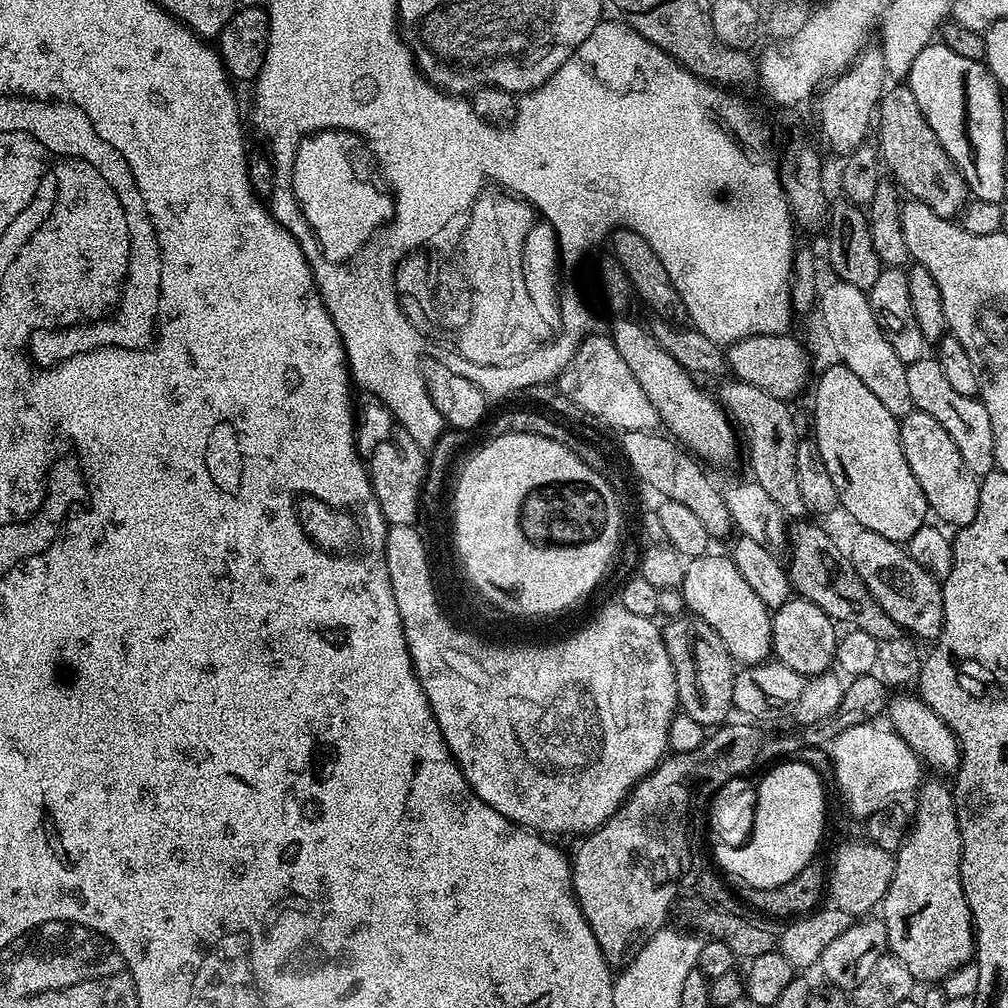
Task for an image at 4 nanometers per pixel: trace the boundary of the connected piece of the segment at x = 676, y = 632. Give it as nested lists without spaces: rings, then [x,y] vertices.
[[[691,614],[671,617],[663,625],[666,654],[670,654],[670,662],[674,666],[674,682],[678,690],[678,708],[694,722],[698,722],[705,730],[715,729],[729,719],[728,711],[733,711],[734,682],[738,671],[732,655],[726,650],[726,642],[718,638],[718,634],[705,620],[698,620]]]

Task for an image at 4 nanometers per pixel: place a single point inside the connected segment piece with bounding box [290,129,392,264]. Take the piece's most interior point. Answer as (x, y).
(335, 201)

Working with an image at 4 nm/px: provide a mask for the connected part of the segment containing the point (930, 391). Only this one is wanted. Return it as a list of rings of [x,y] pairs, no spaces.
[[[924,355],[918,362],[908,365],[906,370],[906,387],[910,389],[910,398],[915,411],[930,414],[950,434],[954,446],[958,446],[958,454],[962,454],[962,462],[970,466],[970,470],[983,478],[996,468],[994,450],[994,430],[990,426],[990,414],[986,414],[986,406],[978,398],[958,394],[954,386],[942,374],[939,359]]]

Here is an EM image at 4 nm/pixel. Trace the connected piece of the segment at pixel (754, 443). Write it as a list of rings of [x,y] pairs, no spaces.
[[[735,378],[729,379],[729,381],[729,384],[721,386],[720,392],[718,391],[718,399],[720,407],[728,413],[729,420],[738,429],[743,447],[744,444],[748,447],[748,464],[752,467],[751,479],[756,480],[758,486],[762,486],[762,490],[766,490],[766,494],[770,494],[770,498],[774,498],[774,502],[778,502],[785,517],[803,517],[806,509],[802,494],[798,494],[798,466],[794,466],[794,454],[798,450],[800,440],[798,435],[796,436],[796,424],[792,421],[792,412],[788,409],[791,407],[785,401],[774,398],[774,394],[766,394],[766,390],[758,390],[758,386]]]

